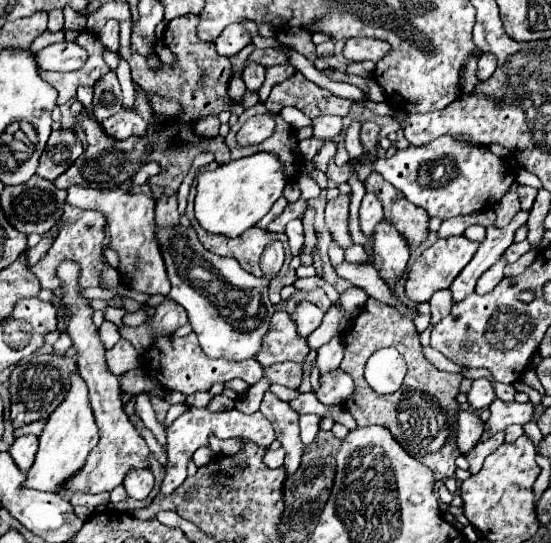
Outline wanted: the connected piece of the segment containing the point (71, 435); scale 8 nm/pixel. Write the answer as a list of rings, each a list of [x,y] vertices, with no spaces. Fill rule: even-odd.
[[[72,375],[72,387],[70,387],[66,399],[50,415],[50,419],[38,439],[40,439],[40,447],[36,453],[36,461],[30,467],[30,471],[26,473],[26,481],[22,483],[22,487],[58,493],[60,487],[86,465],[88,453],[98,443],[98,427],[94,421],[94,413],[90,409],[86,383],[82,383],[80,375]]]

